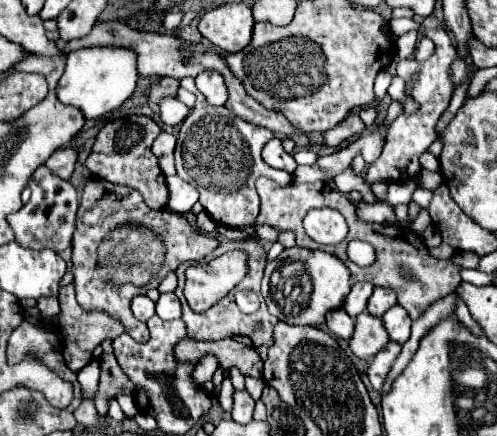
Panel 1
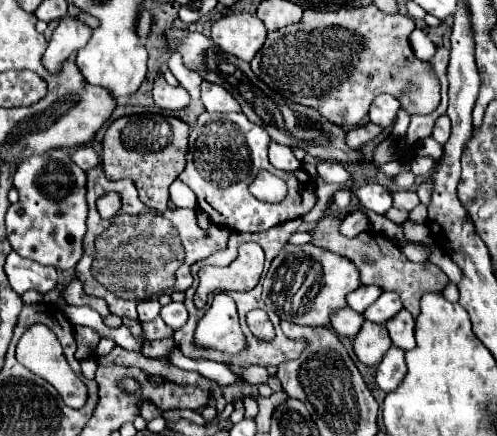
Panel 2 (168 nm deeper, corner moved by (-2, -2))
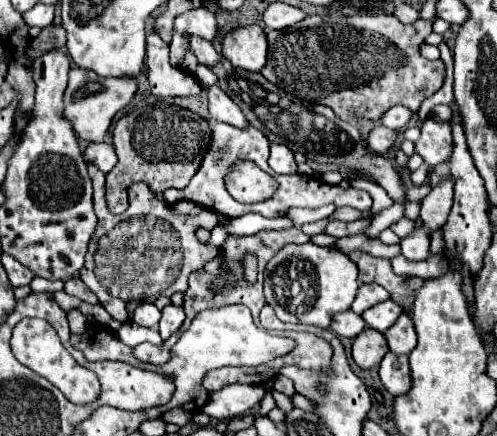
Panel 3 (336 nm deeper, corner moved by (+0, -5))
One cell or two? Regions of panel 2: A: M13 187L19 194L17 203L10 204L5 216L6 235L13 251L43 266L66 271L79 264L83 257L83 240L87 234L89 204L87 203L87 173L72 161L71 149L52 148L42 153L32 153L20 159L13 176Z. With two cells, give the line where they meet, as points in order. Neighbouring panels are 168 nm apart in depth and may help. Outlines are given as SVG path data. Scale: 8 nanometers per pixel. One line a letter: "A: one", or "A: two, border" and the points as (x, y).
A: one

